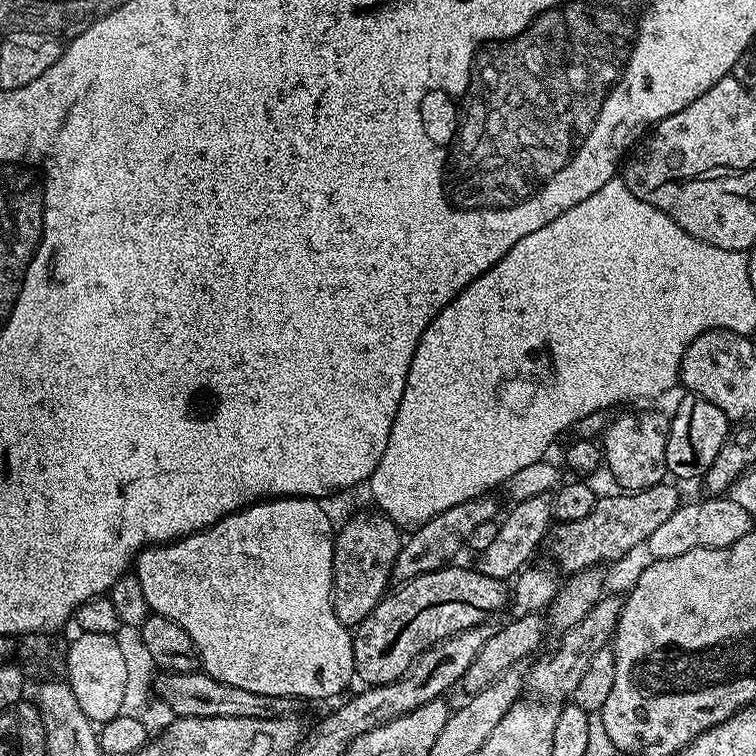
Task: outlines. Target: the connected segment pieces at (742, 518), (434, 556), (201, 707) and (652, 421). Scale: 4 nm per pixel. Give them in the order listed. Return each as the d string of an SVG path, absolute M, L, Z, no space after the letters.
M724 494L704 499L708 500L696 500L693 504L681 503L680 508L674 510L674 514L670 514L670 518L666 518L666 522L662 522L662 526L658 526L654 534L650 534L646 549L648 548L652 560L678 558L678 554L686 554L686 550L695 548L725 548L753 531L753 516L746 514L746 510L738 506L738 502Z
M489 494L478 498L470 498L466 502L458 502L458 506L450 506L450 510L442 510L442 514L430 518L430 522L426 522L420 528L415 529L409 535L412 537L409 540L407 537L401 543L398 558L394 558L393 581L407 582L418 578L422 574L430 574L439 568L449 567L455 561L452 559L460 551L465 551L466 542L470 538L470 534L474 534L475 528L482 526L482 522L497 519L498 514L496 514L494 497L495 495Z
M203 670L195 672L160 672L151 683L151 691L161 705L173 713L173 717L190 718L274 718L292 716L297 701L290 696L267 696L242 690L242 686L230 686L210 678Z
M628 412L625 416L609 419L608 429L602 437L602 456L606 468L612 471L617 489L641 492L655 484L665 483L669 475L666 466L666 442L668 441L667 415L660 412Z

